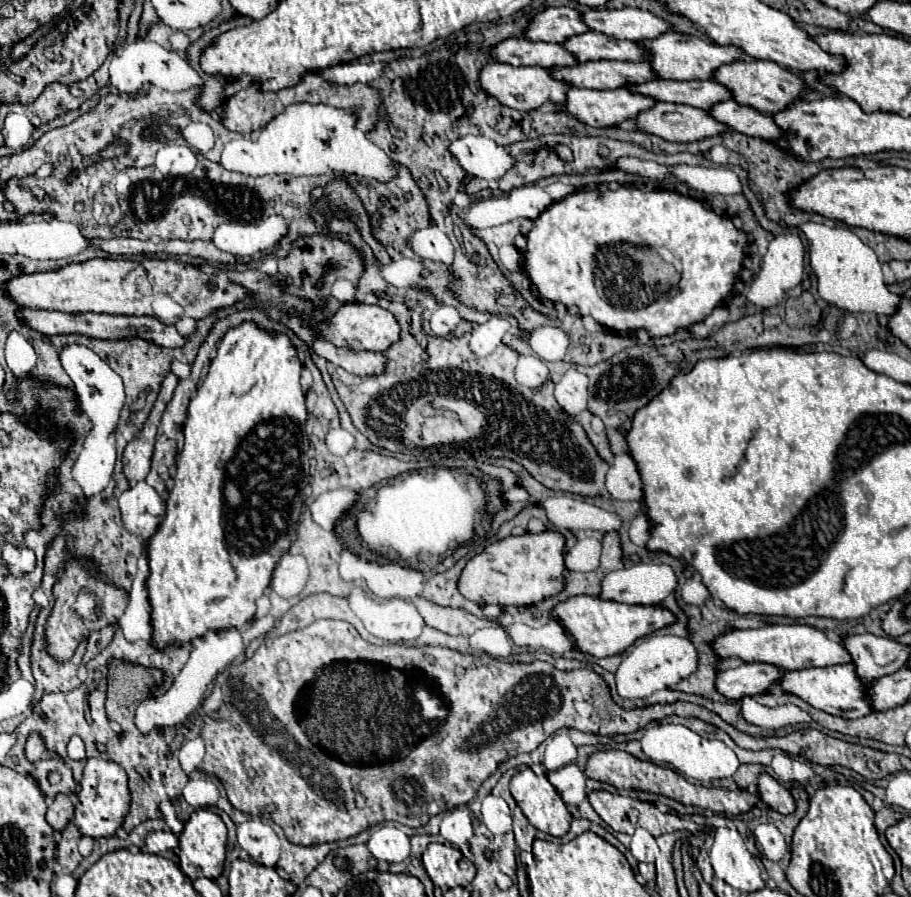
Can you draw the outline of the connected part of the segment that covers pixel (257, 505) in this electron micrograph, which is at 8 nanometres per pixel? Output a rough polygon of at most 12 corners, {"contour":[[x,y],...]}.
{"contour":[[230,328],[148,544],[154,642],[242,628],[310,480],[302,362]]}

